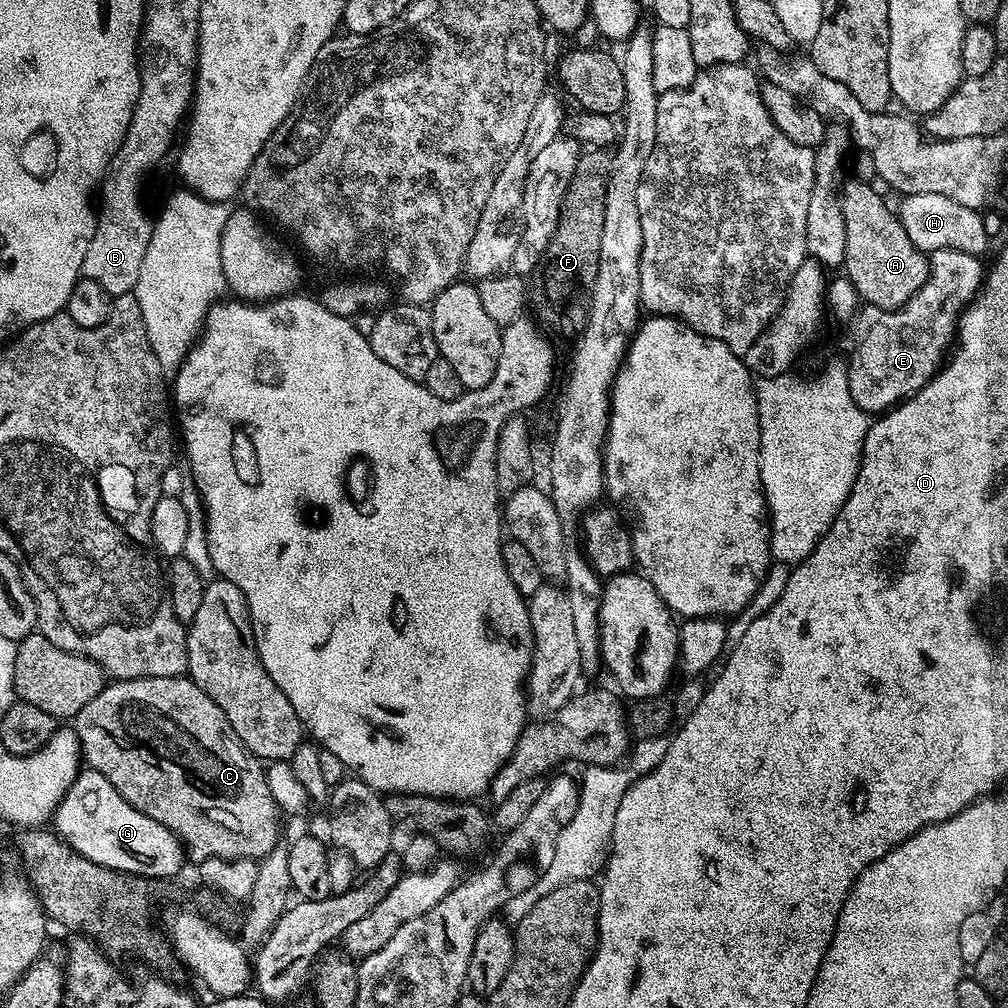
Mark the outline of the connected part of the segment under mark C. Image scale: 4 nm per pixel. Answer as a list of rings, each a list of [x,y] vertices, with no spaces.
[[[187,675],[167,676],[166,678],[143,676],[140,680],[117,680],[109,683],[86,706],[82,706],[82,710],[74,718],[74,731],[80,743],[80,755],[83,763],[91,771],[106,777],[110,786],[114,786],[114,790],[118,790],[118,794],[122,794],[122,798],[126,798],[126,802],[130,802],[130,806],[142,810],[142,814],[154,818],[154,822],[160,822],[162,826],[169,828],[180,839],[187,855],[191,859],[193,856],[196,862],[217,858],[259,861],[281,839],[280,824],[276,821],[278,809],[270,794],[270,788],[267,786],[265,769],[262,767],[261,761],[253,756],[245,748],[243,742],[236,737],[226,714],[222,714],[218,702],[214,702],[214,698],[210,698],[210,694],[202,691],[193,680],[188,679]]]

